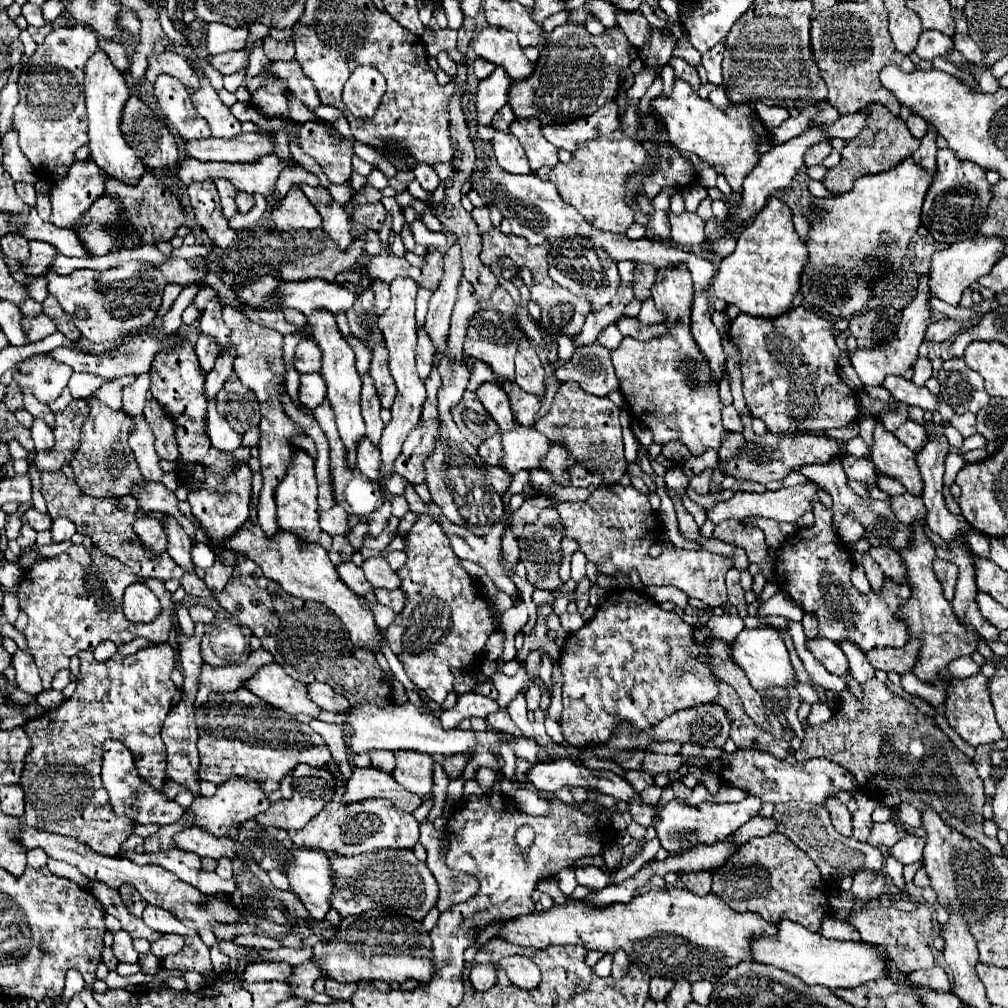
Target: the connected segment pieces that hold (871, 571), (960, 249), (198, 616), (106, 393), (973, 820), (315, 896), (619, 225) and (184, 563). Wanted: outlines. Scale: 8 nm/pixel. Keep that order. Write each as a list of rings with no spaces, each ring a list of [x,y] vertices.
[[[865,555],[861,563],[865,565],[865,575],[867,575],[867,581],[869,581],[871,589],[879,593],[879,591],[881,591],[881,587],[883,587],[883,575],[881,575],[881,567],[877,567],[877,563],[873,563],[869,555]]]
[[[973,237],[961,243],[953,243],[947,249],[935,251],[931,257],[931,275],[929,275],[929,291],[937,297],[943,299],[949,305],[959,305],[961,295],[967,287],[971,287],[979,277],[987,275],[991,271],[991,267],[997,263],[997,259],[1003,257],[1003,245],[1005,241],[1001,239],[981,239],[981,237]]]
[[[191,605],[189,607],[189,615],[191,615],[191,619],[197,623],[197,621],[201,621],[201,623],[211,623],[213,619],[215,619],[215,611],[211,609],[211,607],[205,607],[205,605]]]
[[[133,375],[113,379],[113,381],[105,383],[99,391],[95,391],[95,399],[101,399],[101,403],[105,403],[113,409],[121,409],[121,391],[123,391],[123,387],[131,385],[131,381],[135,381]]]
[[[875,677],[861,685],[861,697],[855,697],[849,689],[837,695],[837,707],[833,711],[833,717],[827,723],[821,725],[805,725],[805,741],[801,743],[801,749],[795,753],[797,761],[807,761],[813,757],[825,757],[847,771],[851,771],[857,777],[859,791],[875,799],[877,803],[897,809],[901,803],[911,803],[915,809],[921,811],[923,807],[931,807],[939,813],[939,817],[959,833],[963,833],[969,839],[979,841],[985,849],[989,849],[993,855],[1001,853],[1001,845],[997,839],[989,839],[983,833],[983,817],[981,809],[985,805],[985,793],[983,793],[983,781],[979,779],[979,773],[971,759],[967,759],[953,743],[951,739],[937,727],[935,719],[921,713],[909,699],[903,699],[891,691],[887,691],[885,683],[877,681]]]
[[[295,849],[291,863],[285,867],[289,891],[293,891],[313,919],[325,919],[329,911],[329,895],[333,873],[329,859],[321,851]]]
[[[617,131],[613,135],[597,137],[587,143],[577,145],[569,163],[557,163],[555,167],[545,167],[537,175],[555,183],[561,199],[575,207],[587,223],[595,229],[609,231],[609,233],[627,233],[629,225],[633,223],[635,211],[625,201],[625,181],[631,169],[645,165],[647,153],[643,151],[637,139]]]
[[[171,515],[163,517],[161,523],[165,525],[165,535],[167,535],[167,553],[173,557],[173,561],[181,567],[185,567],[187,571],[193,571],[195,565],[191,561],[191,547],[193,541],[189,539],[189,535],[183,531],[183,527],[179,525],[179,521]]]

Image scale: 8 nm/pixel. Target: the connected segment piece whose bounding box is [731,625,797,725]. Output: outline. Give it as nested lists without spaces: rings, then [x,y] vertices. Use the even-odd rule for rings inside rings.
[[[763,625],[763,627],[759,627],[759,629],[747,629],[747,627],[745,627],[745,629],[735,637],[735,641],[731,643],[731,659],[733,659],[735,665],[739,665],[739,667],[745,671],[745,675],[747,675],[749,681],[751,681],[751,685],[759,691],[763,702],[765,701],[764,703],[767,709],[778,715],[777,717],[782,725],[786,725],[788,721],[784,714],[780,712],[781,706],[773,704],[763,697],[765,687],[773,687],[773,685],[785,687],[787,683],[795,683],[795,681],[797,681],[797,679],[795,679],[795,671],[793,671],[793,667],[791,667],[791,661],[789,661],[789,651],[787,651],[787,647],[785,647],[781,635],[779,635],[773,627],[769,627],[769,625]]]

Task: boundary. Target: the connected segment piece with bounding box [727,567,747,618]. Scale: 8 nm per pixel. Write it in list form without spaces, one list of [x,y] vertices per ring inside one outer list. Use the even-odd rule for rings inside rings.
[[[735,567],[727,571],[727,591],[729,591],[729,601],[737,607],[739,616],[747,617],[747,603],[743,599],[743,587],[739,583],[739,571]]]

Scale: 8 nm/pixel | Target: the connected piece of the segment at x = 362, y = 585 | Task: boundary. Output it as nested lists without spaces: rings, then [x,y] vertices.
[[[343,561],[343,563],[339,563],[339,565],[337,565],[337,575],[339,575],[339,579],[341,579],[351,591],[355,591],[355,593],[361,595],[361,597],[365,597],[367,593],[373,591],[373,587],[369,587],[369,581],[367,581],[365,575],[363,575],[363,569],[357,567],[353,561]]]

